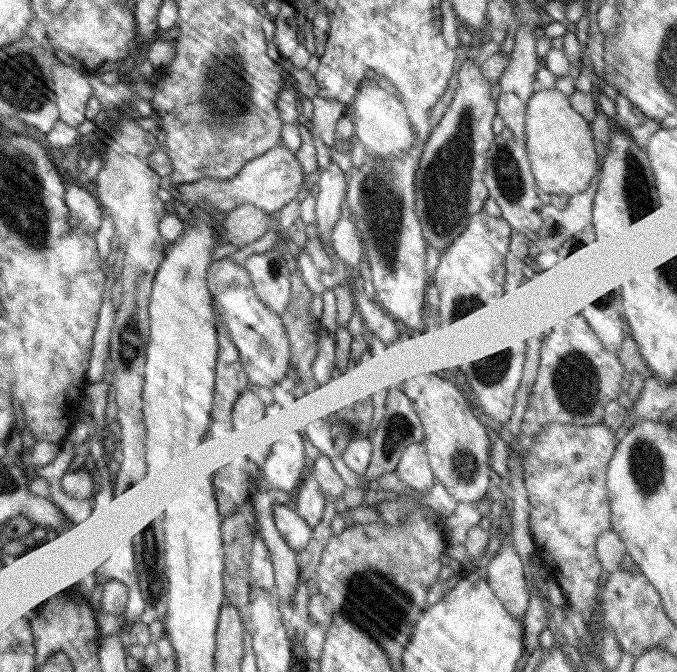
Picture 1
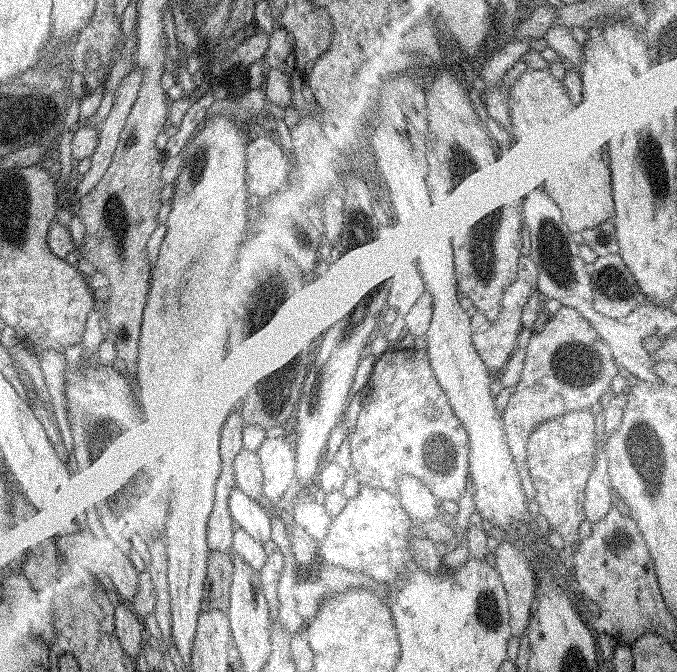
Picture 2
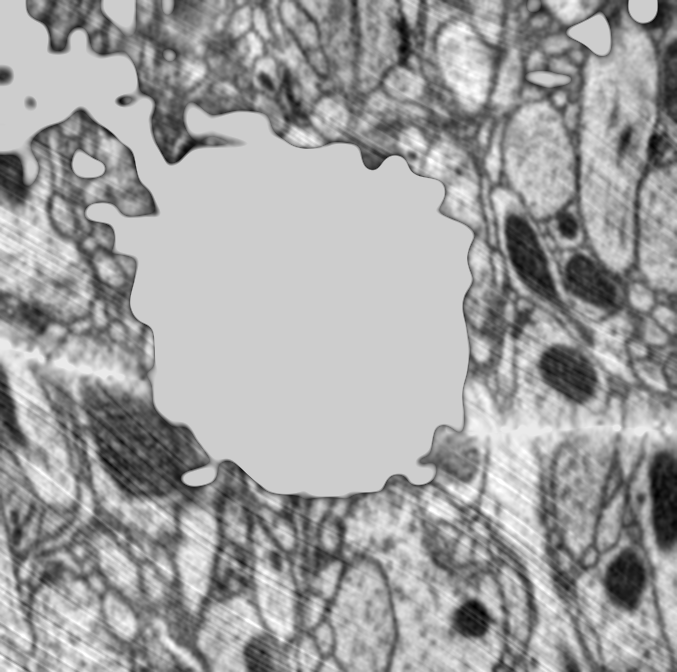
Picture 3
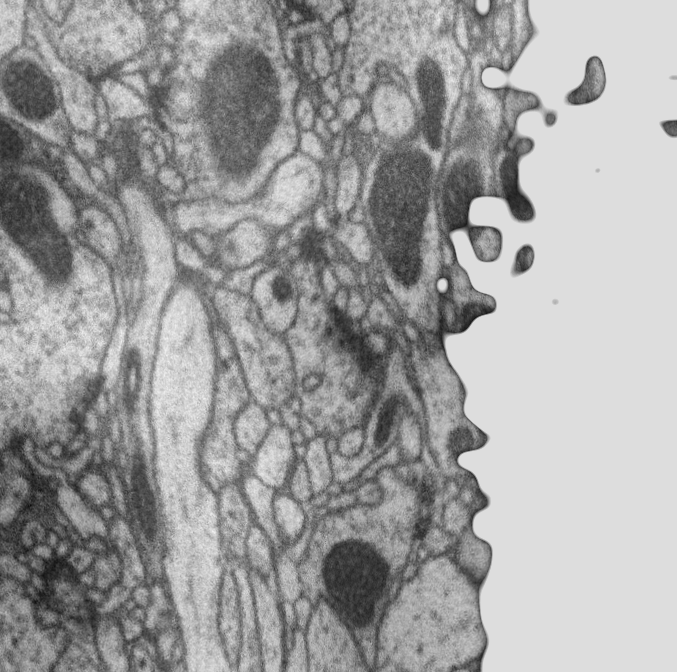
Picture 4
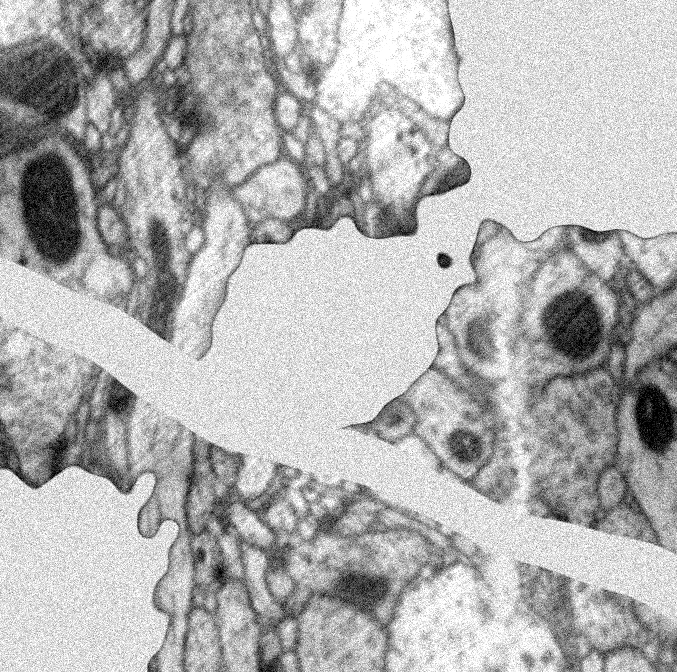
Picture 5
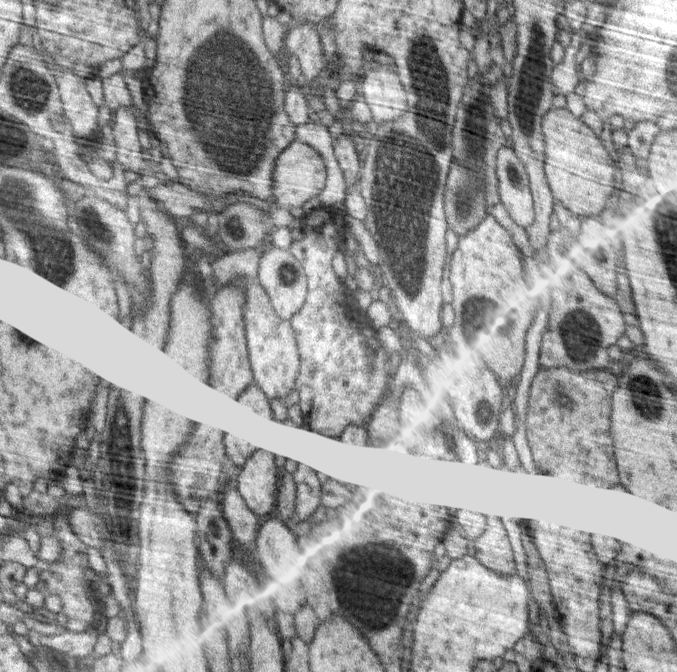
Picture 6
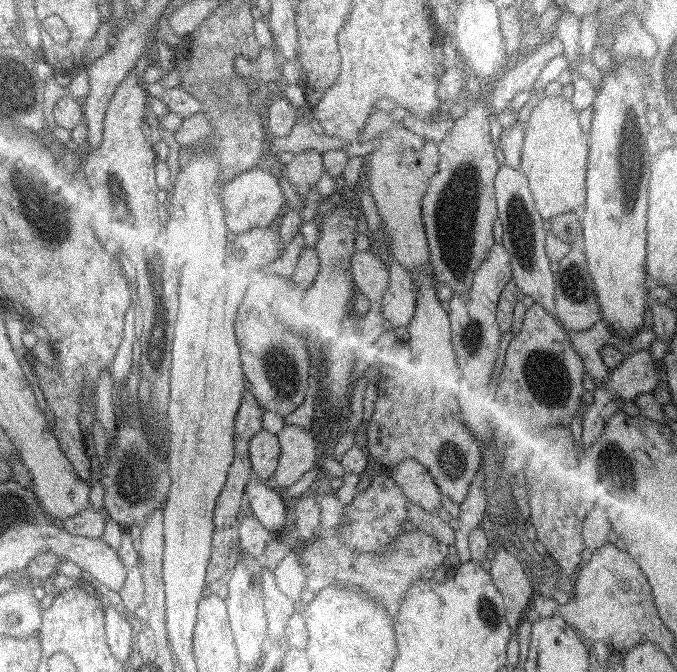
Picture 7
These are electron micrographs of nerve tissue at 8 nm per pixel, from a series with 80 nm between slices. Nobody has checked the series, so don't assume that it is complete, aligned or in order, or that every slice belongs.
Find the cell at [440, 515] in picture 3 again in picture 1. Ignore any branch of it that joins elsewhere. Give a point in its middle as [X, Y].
[415, 471]

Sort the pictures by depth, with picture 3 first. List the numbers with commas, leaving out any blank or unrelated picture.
3, 2, 7, 5, 1, 4, 6

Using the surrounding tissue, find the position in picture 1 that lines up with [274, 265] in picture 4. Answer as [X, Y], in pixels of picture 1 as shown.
[267, 247]

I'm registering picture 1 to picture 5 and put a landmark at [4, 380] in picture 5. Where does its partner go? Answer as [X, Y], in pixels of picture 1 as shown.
[10, 315]

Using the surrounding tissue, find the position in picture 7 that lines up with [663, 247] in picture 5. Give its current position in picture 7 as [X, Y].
[632, 308]

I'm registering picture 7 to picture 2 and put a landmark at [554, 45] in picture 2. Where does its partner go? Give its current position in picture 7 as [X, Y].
[565, 69]

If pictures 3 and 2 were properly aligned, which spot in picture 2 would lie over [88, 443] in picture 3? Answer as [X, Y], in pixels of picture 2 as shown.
[78, 458]

